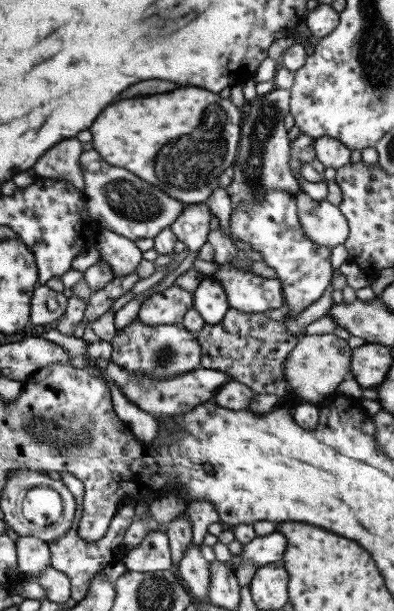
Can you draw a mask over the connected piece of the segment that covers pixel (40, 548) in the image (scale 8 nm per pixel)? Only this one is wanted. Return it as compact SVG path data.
M19 536L16 540L18 568L26 575L27 581L36 577L51 563L49 544L33 536Z

